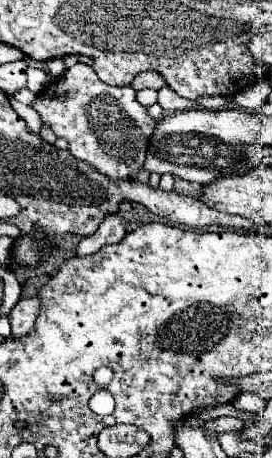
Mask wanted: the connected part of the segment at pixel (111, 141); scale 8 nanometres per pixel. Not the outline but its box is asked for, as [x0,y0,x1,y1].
[34,62,156,180]

